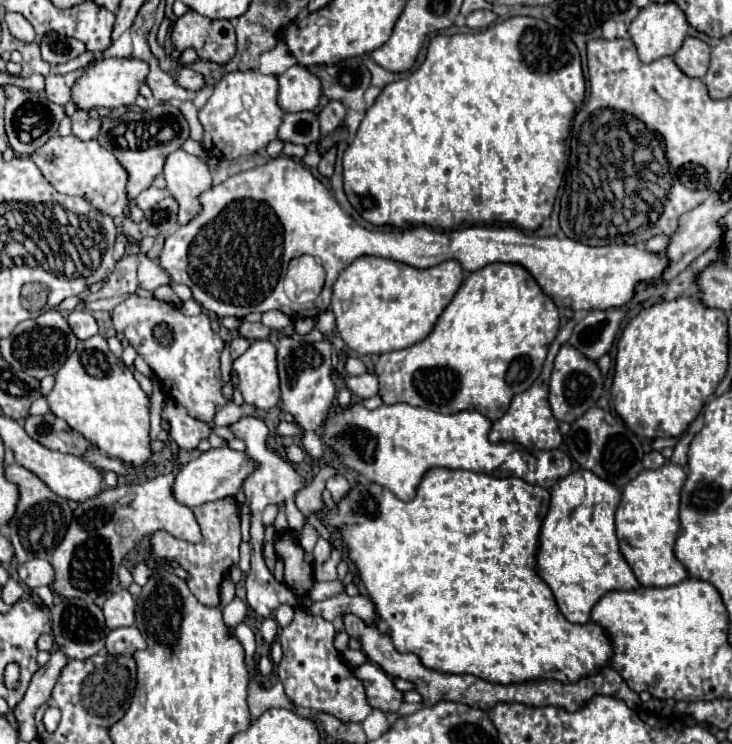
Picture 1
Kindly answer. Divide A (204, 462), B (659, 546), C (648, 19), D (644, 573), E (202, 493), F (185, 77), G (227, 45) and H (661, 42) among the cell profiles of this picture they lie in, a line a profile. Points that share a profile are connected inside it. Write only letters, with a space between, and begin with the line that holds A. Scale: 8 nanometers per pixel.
A E
B D
C H
F
G

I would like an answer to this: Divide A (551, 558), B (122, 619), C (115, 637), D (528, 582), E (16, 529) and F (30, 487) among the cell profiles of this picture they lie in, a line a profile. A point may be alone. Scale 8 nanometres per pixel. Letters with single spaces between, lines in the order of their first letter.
A
B
C
D
E F

